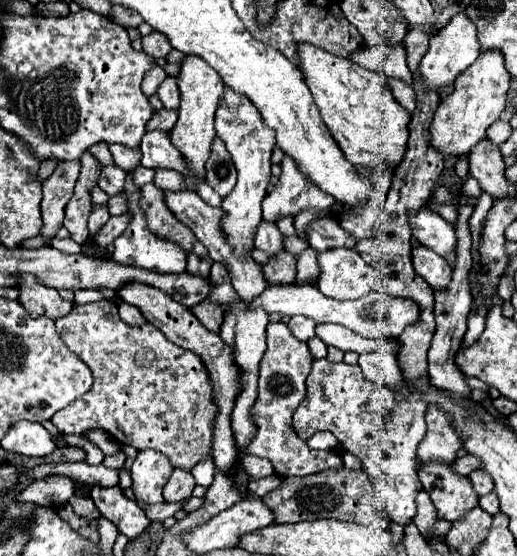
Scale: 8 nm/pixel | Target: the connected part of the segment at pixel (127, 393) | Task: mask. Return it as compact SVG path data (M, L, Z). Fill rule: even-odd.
M110 300L90 302L72 308L64 318L56 320L56 330L62 342L76 352L76 356L88 364L92 370L94 384L76 402L58 410L50 420L60 434L82 434L90 428L106 430L120 444L134 446L136 450L158 450L176 468L192 470L196 462L210 456L212 440L212 418L216 416L216 406L212 400L212 390L208 382L208 372L194 352L182 350L172 344L160 330L149 322L140 326L130 326L118 316L118 306Z

